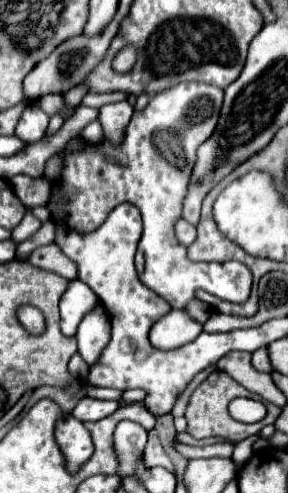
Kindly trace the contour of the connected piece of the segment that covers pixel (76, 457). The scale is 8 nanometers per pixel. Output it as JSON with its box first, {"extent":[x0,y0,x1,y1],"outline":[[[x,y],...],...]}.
{"extent":[55,415,93,473],"outline":[[[73,415],[59,417],[59,423],[55,423],[55,441],[59,449],[65,455],[65,467],[67,471],[75,473],[93,453],[91,435],[85,429],[85,425]]]}

